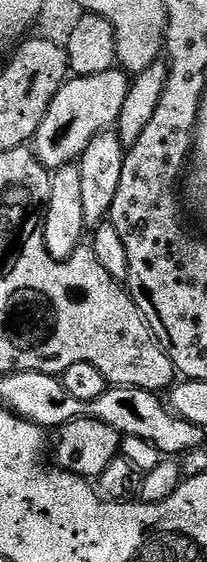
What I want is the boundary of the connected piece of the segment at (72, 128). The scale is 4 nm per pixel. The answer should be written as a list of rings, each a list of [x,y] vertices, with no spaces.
[[[113,68],[85,78],[72,76],[54,96],[34,139],[34,153],[43,166],[55,172],[62,166],[71,166],[86,152],[86,144],[103,130],[111,130],[122,112],[130,78],[123,69]]]

